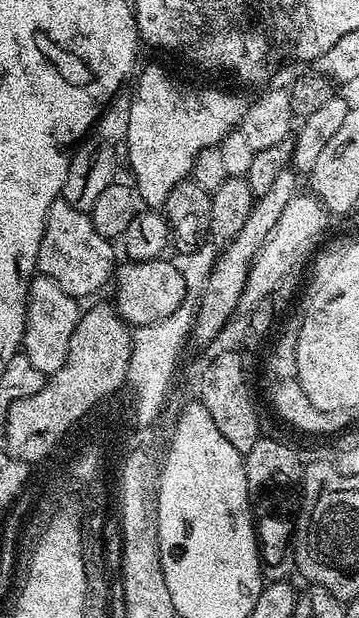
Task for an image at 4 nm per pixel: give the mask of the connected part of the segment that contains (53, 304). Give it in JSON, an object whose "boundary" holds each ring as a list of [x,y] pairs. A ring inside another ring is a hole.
{"boundary":[[[36,275],[30,281],[30,294],[26,300],[26,330],[22,336],[21,352],[36,367],[36,371],[47,375],[60,371],[68,355],[68,343],[72,343],[72,331],[80,316],[79,298],[68,295],[56,279]]]}

